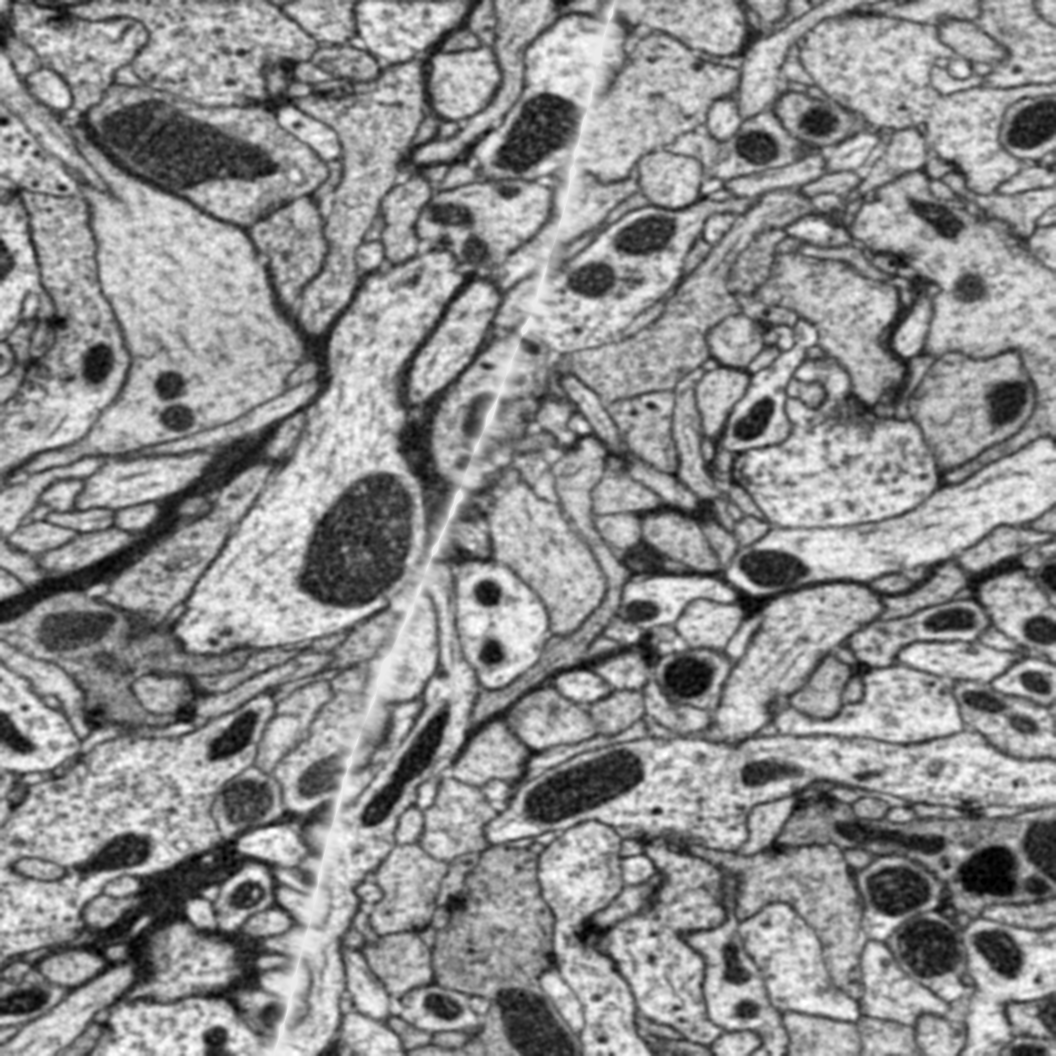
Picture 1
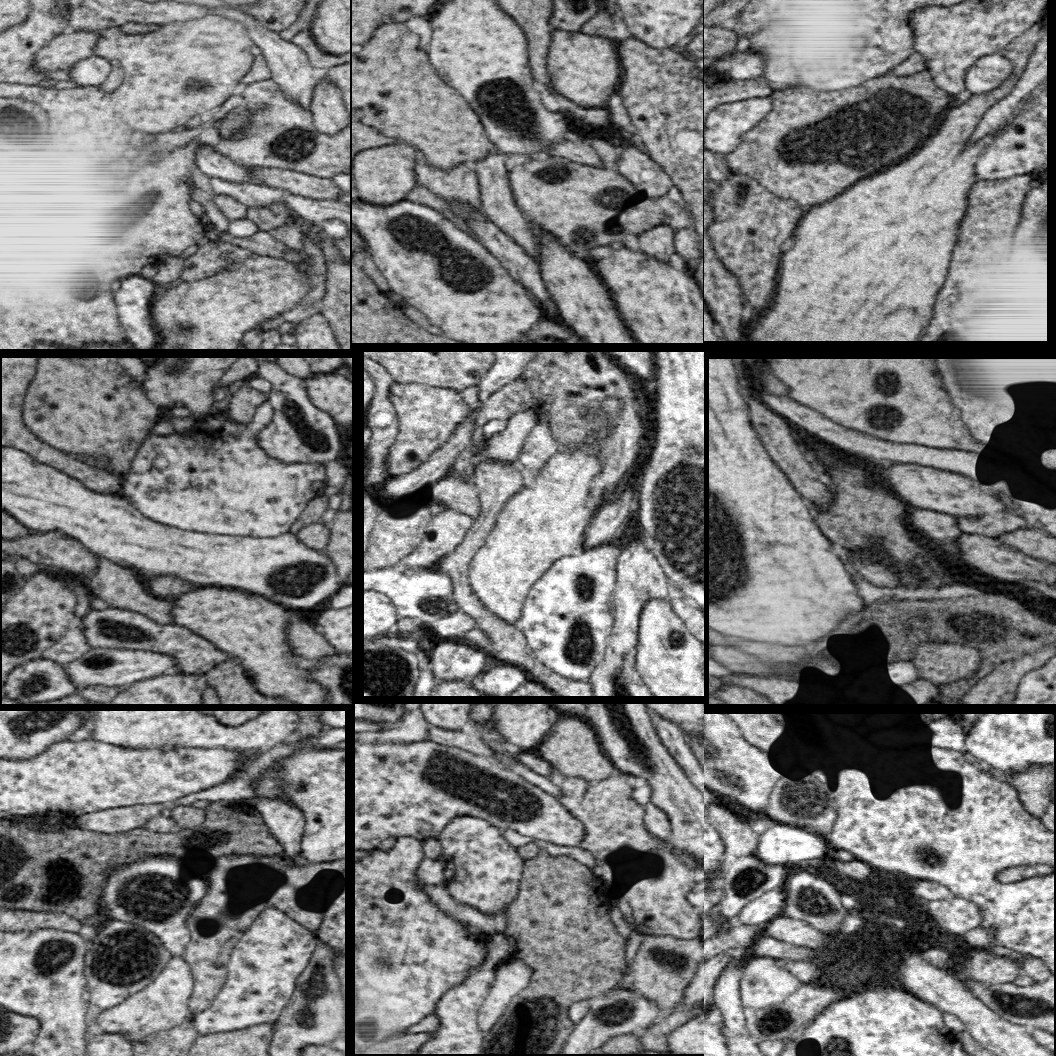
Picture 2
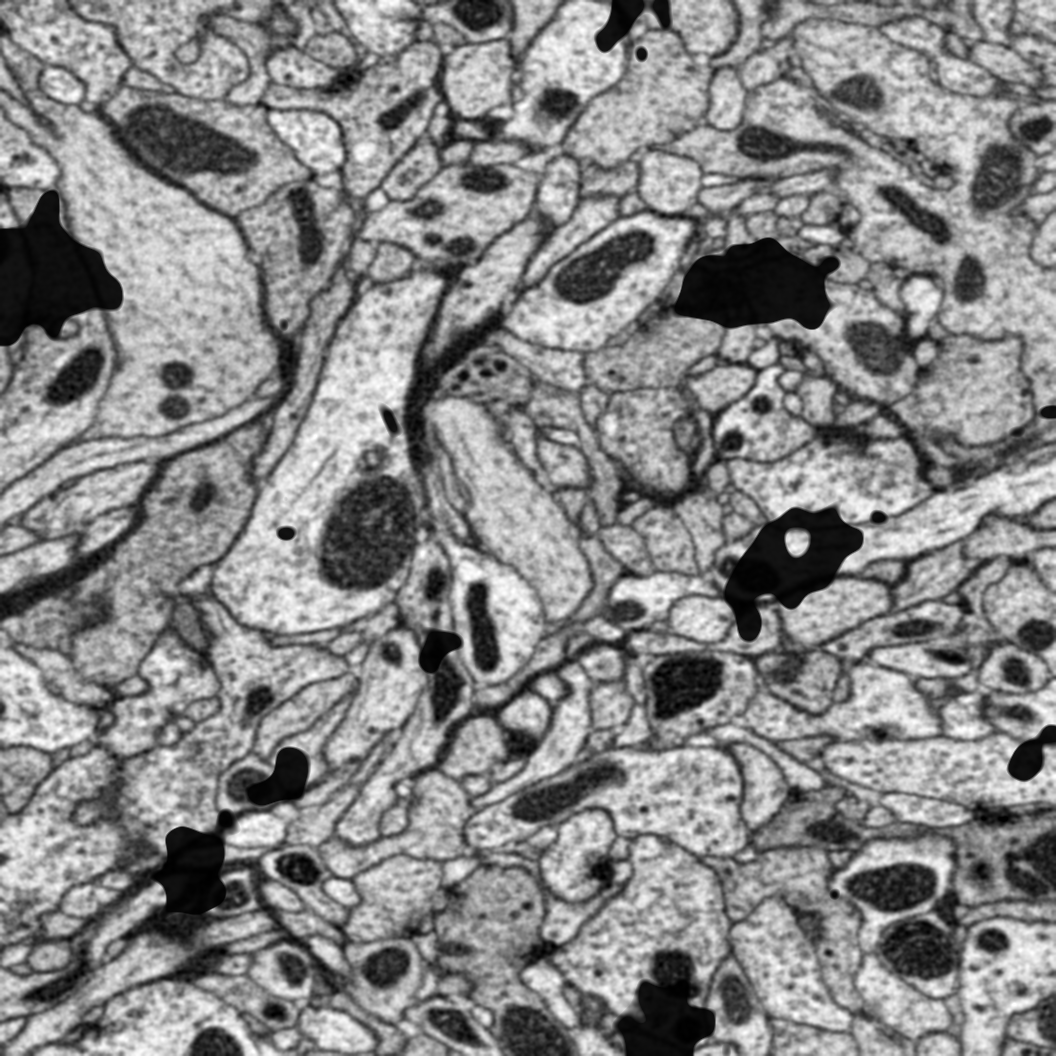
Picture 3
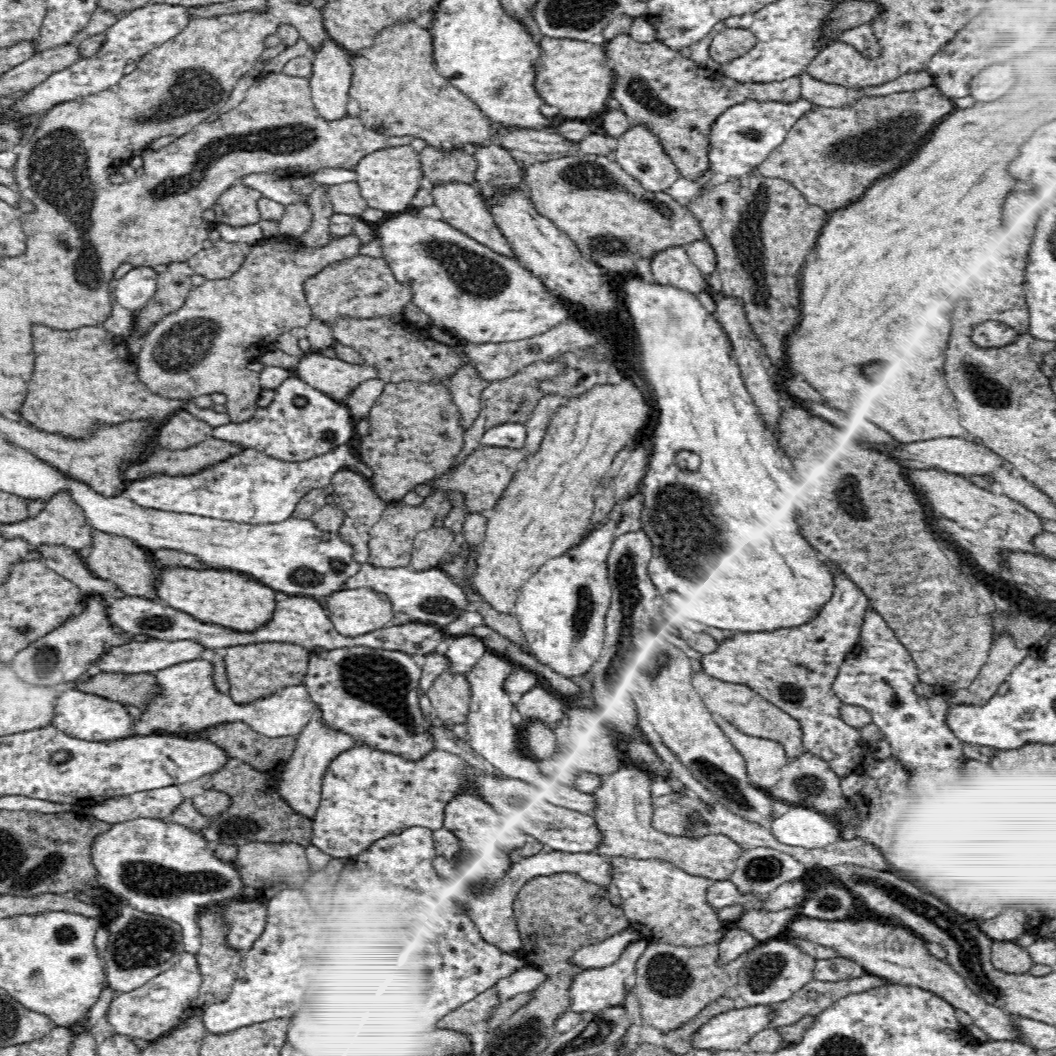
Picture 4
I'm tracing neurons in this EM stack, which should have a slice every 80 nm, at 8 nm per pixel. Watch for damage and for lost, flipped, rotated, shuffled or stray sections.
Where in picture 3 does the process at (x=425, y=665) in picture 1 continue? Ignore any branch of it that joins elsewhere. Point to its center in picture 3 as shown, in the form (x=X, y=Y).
(x=394, y=672)

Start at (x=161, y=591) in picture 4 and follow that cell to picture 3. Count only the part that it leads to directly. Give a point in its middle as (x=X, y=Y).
(x=819, y=613)

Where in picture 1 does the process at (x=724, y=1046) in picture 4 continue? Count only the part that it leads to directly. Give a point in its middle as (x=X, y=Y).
(x=373, y=1041)

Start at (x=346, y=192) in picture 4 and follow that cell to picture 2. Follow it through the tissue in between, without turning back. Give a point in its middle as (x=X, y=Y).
(x=292, y=183)

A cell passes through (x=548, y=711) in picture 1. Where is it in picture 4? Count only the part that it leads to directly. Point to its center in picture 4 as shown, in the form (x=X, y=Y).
(x=539, y=703)

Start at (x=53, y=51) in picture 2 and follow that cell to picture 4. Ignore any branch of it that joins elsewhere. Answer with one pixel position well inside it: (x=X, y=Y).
(x=26, y=76)

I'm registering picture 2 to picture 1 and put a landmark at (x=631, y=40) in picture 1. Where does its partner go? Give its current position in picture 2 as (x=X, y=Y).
(x=423, y=35)

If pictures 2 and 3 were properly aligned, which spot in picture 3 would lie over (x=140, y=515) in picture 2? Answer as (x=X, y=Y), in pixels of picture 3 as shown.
(x=916, y=510)

